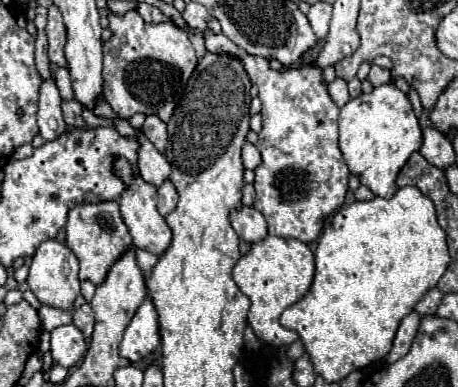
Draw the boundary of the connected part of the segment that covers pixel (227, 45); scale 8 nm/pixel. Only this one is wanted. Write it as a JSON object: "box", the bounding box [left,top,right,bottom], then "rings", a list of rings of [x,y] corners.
{"box":[205,29,239,57],"rings":[[[209,29],[205,33],[205,47],[209,53],[231,53],[231,57],[239,57],[239,49],[233,41],[229,41],[223,33],[213,35]]]}

